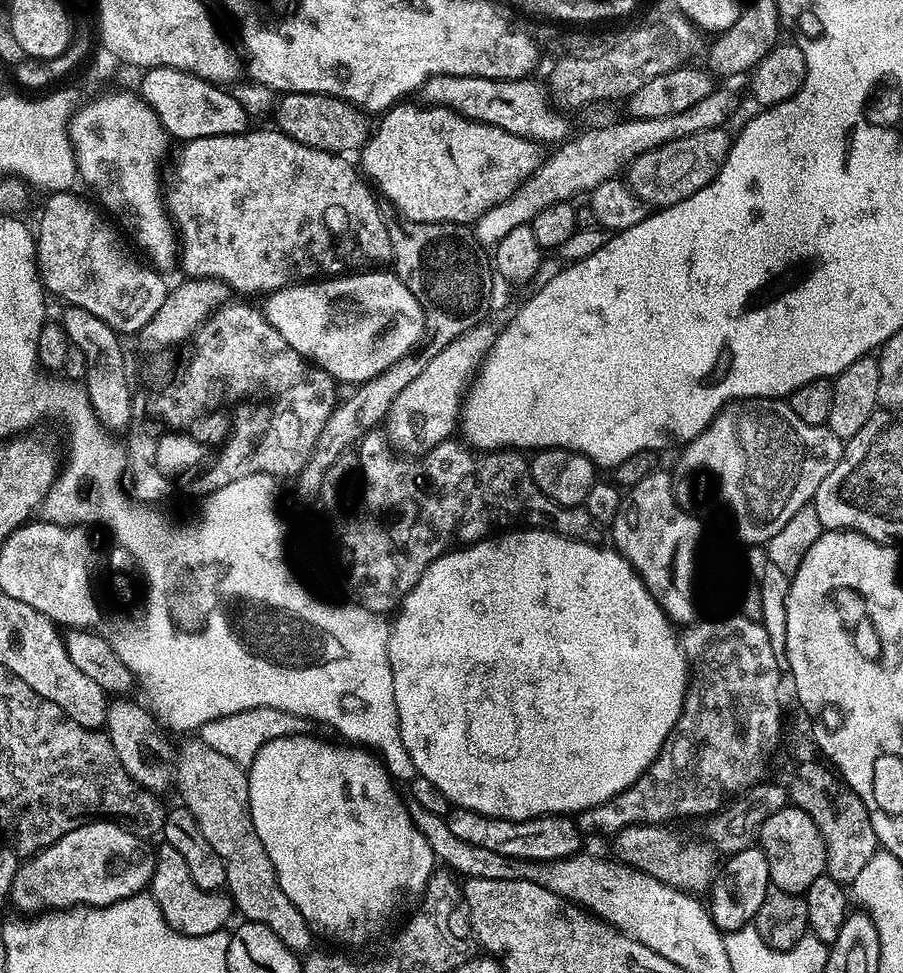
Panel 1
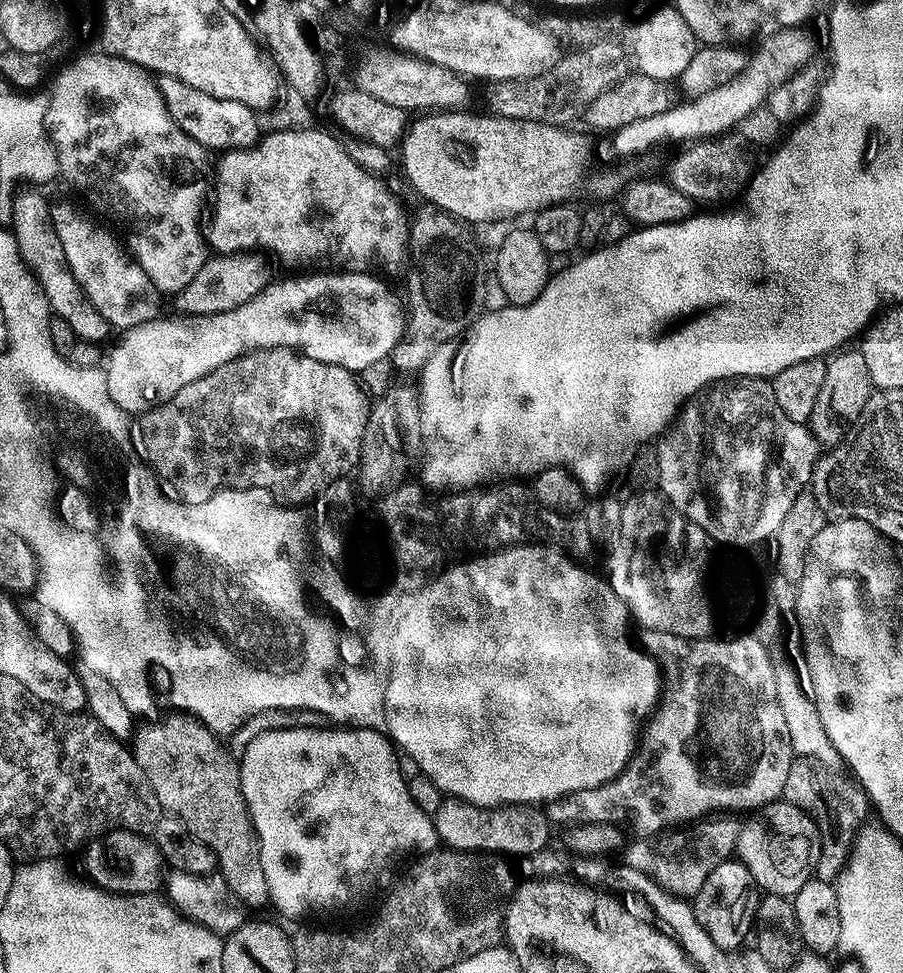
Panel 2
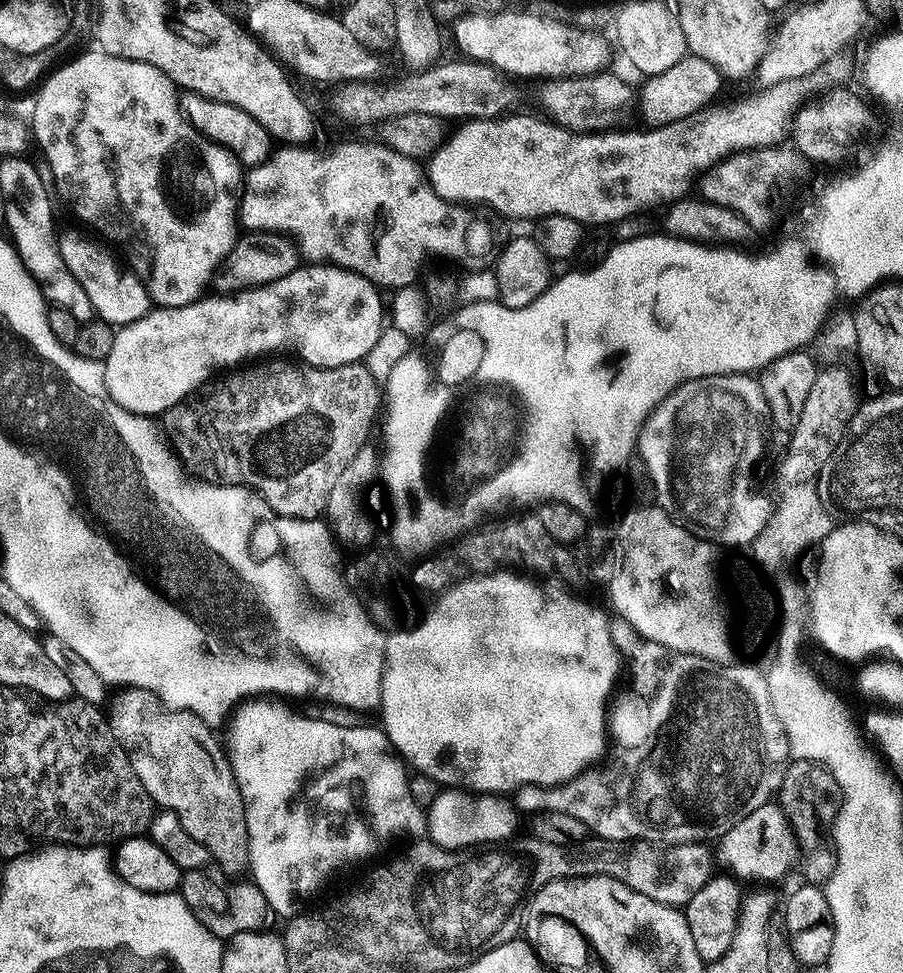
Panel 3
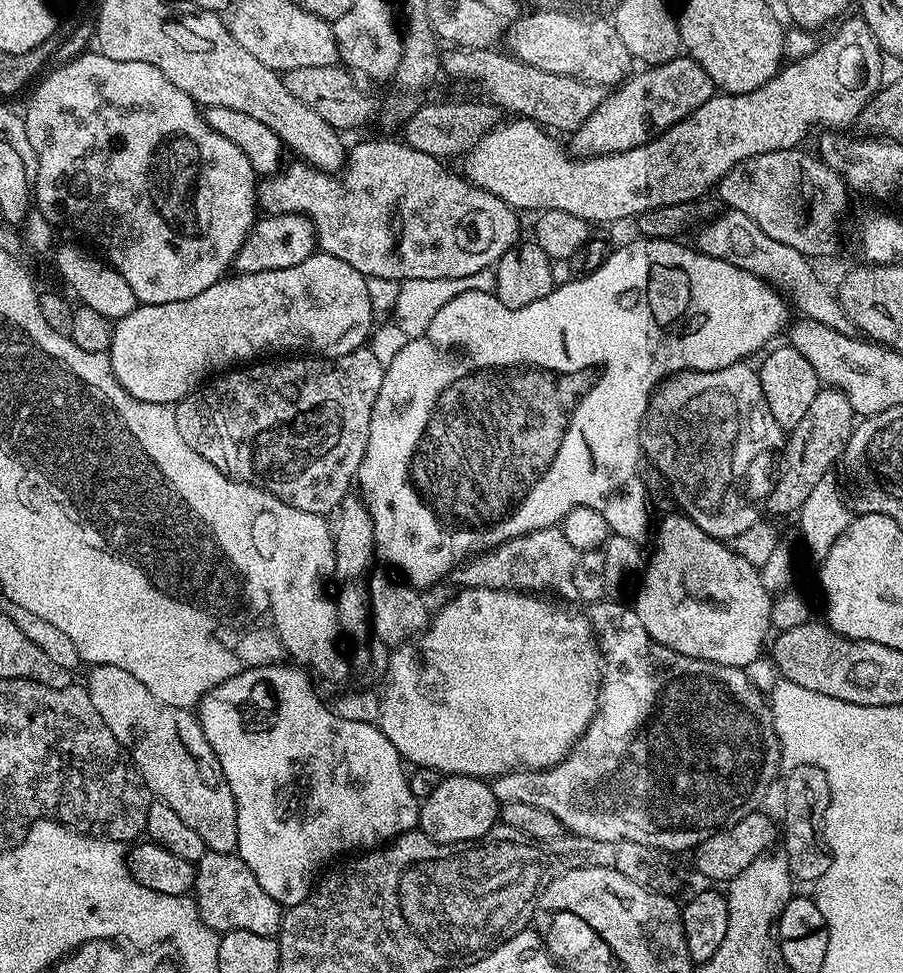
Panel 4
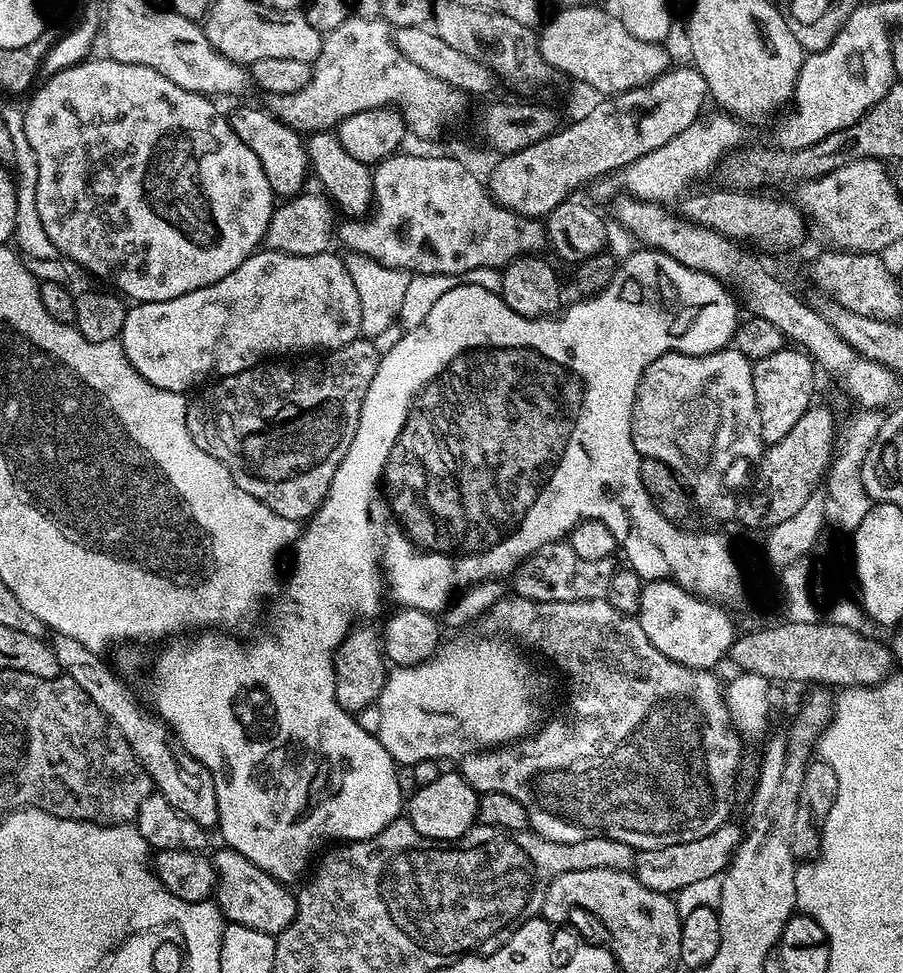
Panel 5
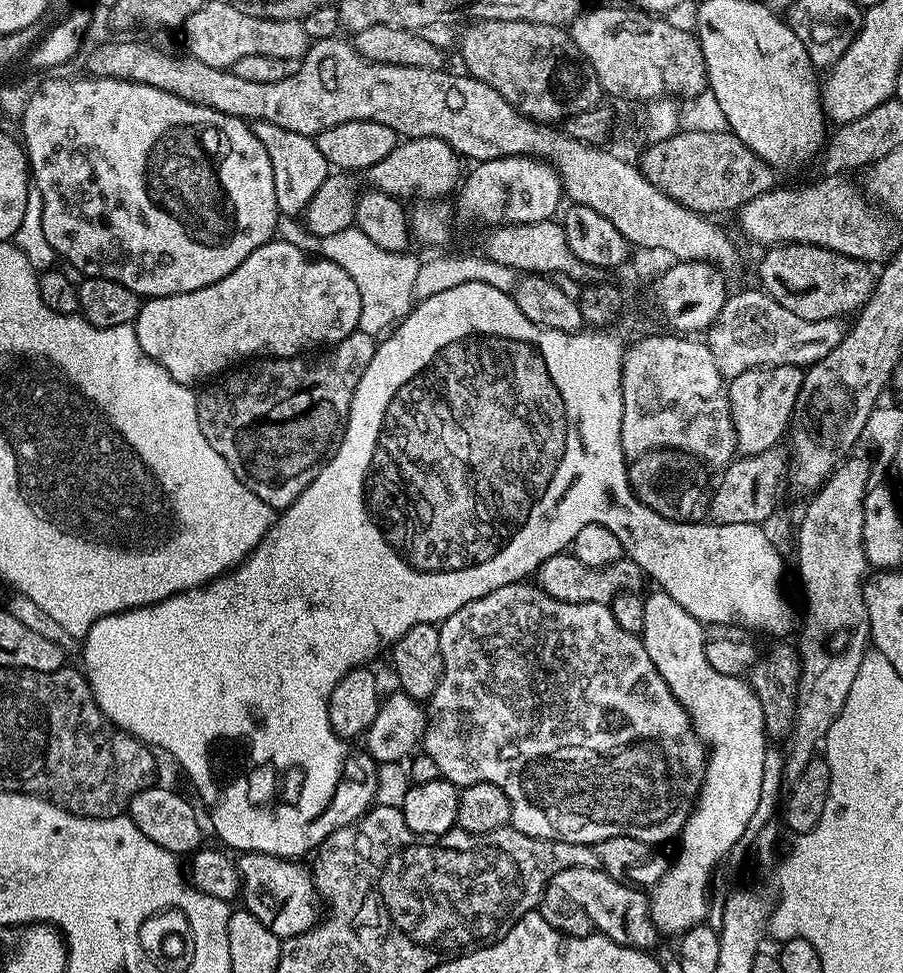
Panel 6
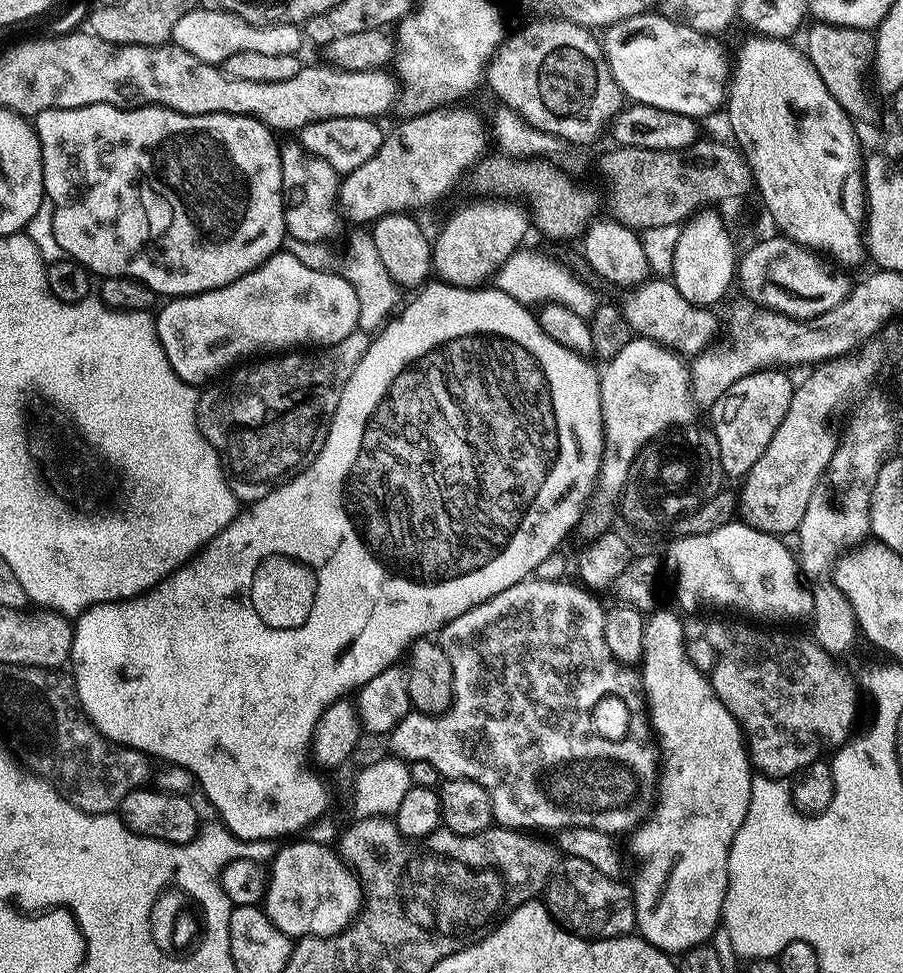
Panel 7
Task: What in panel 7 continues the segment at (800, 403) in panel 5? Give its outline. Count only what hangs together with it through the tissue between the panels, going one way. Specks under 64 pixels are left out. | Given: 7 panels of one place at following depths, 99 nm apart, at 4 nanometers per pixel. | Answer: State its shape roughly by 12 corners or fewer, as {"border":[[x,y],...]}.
{"border":[[738,378],[711,405],[725,477],[747,476],[770,446],[794,380]]}

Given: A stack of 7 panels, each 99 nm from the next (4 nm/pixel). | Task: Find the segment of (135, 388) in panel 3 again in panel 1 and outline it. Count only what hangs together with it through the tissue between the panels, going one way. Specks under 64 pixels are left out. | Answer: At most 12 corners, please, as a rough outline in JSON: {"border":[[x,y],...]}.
{"border":[[392,270],[289,284],[264,319],[355,386],[424,334]]}

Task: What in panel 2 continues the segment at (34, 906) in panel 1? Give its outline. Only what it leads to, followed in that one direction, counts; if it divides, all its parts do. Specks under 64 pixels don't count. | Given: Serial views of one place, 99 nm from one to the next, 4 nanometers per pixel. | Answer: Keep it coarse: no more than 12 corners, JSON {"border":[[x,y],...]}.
{"border":[[109,832],[83,852],[108,894],[152,894],[166,876],[148,836]]}

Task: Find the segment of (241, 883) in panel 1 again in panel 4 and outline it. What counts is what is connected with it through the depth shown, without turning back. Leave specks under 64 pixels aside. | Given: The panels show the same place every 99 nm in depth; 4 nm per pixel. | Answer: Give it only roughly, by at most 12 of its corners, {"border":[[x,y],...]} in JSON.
{"border":[[130,670],[86,687],[153,797],[207,851],[235,853],[236,803],[199,719]]}

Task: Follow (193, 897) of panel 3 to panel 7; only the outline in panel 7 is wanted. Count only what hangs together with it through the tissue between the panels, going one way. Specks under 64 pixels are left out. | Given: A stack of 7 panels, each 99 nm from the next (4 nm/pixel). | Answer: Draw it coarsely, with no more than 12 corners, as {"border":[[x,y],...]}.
{"border":[[311,838],[271,857],[262,907],[287,936],[336,936],[360,882]]}

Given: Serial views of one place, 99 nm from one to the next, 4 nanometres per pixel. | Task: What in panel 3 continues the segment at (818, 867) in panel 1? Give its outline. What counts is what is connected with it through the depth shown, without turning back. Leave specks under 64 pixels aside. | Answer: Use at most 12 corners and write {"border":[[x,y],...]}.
{"border":[[779,803],[719,837],[719,863],[747,880],[780,880],[800,844]]}

